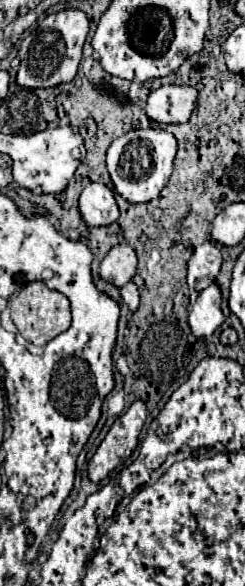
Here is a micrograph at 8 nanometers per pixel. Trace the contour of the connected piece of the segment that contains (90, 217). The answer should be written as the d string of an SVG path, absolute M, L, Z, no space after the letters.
M89 183L79 197L79 213L89 227L107 227L117 221L119 209L111 189L103 183Z

